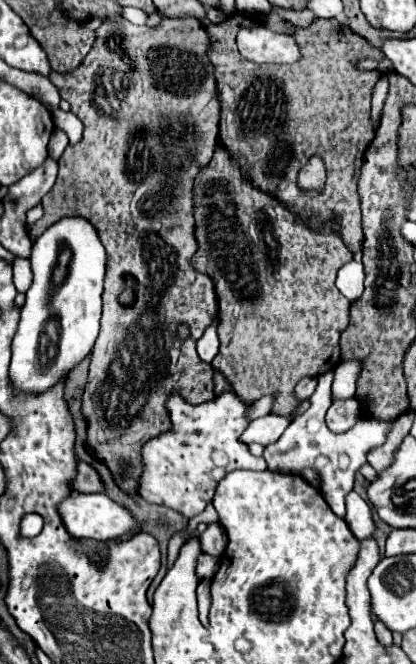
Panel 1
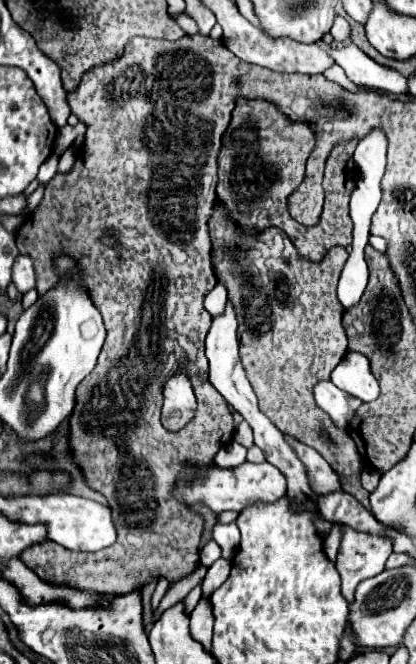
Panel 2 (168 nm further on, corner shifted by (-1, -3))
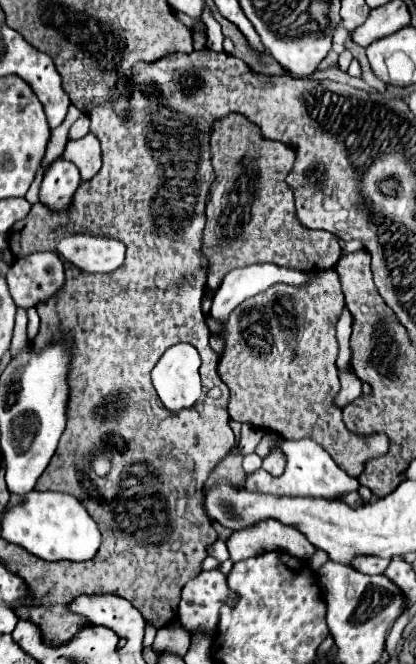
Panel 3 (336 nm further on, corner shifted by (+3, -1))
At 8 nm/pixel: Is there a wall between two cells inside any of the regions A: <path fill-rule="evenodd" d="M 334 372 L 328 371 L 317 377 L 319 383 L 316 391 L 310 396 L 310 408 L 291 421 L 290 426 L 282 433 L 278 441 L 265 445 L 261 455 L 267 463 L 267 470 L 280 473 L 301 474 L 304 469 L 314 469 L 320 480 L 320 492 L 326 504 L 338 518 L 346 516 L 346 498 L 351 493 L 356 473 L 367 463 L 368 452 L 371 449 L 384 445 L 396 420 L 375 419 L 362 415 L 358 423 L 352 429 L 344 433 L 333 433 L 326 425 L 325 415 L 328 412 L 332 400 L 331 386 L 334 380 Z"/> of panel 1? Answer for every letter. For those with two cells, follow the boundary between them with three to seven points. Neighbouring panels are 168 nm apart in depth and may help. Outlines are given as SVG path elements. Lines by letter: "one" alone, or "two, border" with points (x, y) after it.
A: one

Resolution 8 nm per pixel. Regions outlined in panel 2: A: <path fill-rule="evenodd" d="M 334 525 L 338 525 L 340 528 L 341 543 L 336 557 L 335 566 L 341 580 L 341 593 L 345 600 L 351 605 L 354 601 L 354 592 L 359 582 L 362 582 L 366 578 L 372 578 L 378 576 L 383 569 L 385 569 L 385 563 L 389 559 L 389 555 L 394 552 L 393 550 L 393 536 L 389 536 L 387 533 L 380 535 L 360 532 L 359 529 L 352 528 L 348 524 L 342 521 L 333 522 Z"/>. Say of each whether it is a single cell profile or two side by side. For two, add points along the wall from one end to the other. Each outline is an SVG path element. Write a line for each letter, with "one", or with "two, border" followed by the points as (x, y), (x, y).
A: one

